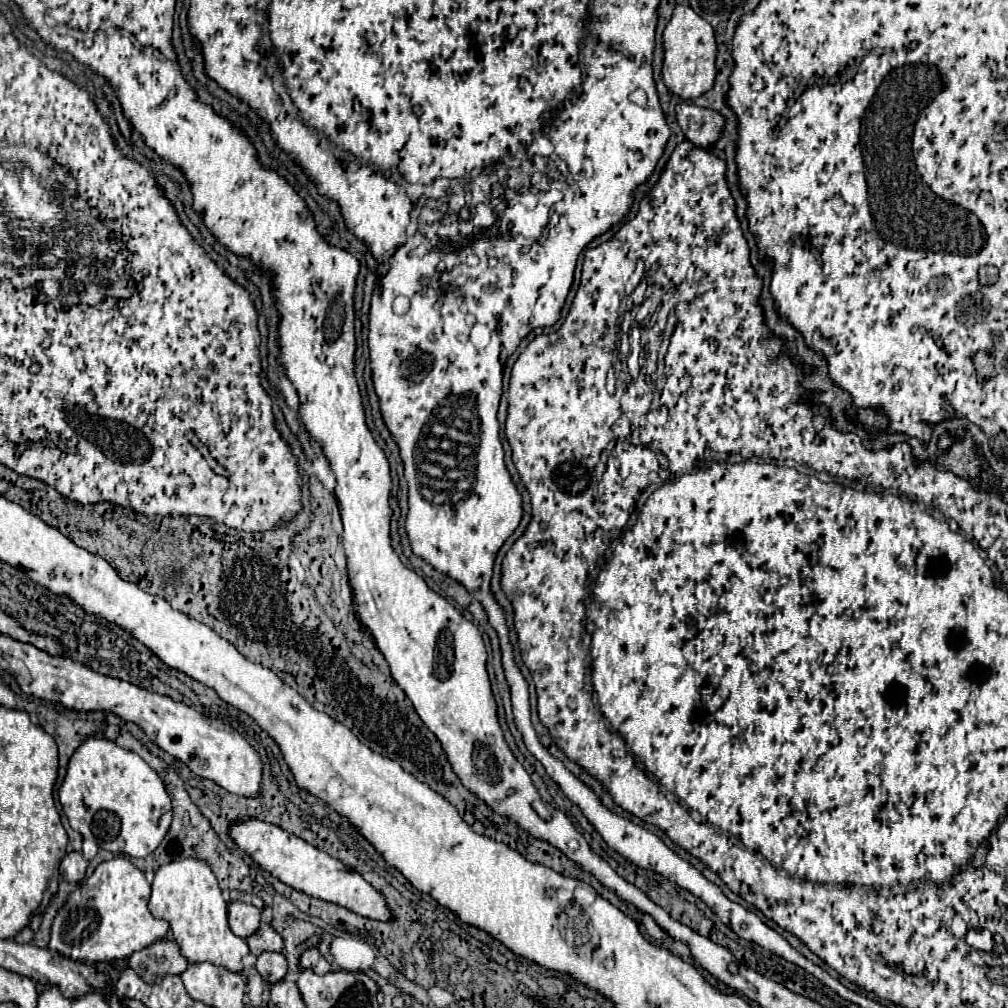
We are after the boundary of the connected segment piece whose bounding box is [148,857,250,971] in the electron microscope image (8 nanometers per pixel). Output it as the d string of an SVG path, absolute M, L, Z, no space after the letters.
M188 857L160 865L154 873L148 907L154 917L170 923L174 939L190 963L210 961L230 971L242 971L242 957L248 955L250 949L246 941L234 935L228 927L228 903L222 897L216 875L204 859Z

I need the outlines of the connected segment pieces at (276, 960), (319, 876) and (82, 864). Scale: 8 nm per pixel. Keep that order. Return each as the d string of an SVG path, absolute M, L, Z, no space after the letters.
M266 951L258 957L256 969L258 969L258 973L262 975L264 981L278 983L278 981L284 979L284 975L288 971L288 963L286 963L286 957L282 953L268 953Z
M252 819L246 823L236 821L230 827L230 835L242 851L246 851L262 869L266 869L268 873L278 877L284 885L288 885L296 891L304 891L306 895L336 903L356 915L362 915L368 919L376 919L376 921L392 919L392 909L388 907L384 895L380 895L380 891L376 891L360 873L346 867L342 861L330 857L328 853L320 851L318 847L308 845L300 837L286 833L280 827L258 821L258 819Z
M78 851L66 853L66 857L60 861L60 877L66 879L68 883L80 883L84 879L86 867L88 867L88 861L84 859L82 853Z

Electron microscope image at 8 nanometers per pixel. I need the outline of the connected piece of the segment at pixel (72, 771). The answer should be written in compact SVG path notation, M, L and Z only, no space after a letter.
M86 737L76 747L58 795L70 827L116 855L148 857L172 823L172 799L160 775L136 753L100 737Z

